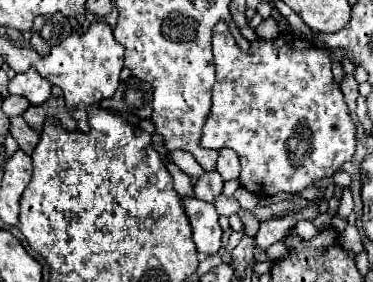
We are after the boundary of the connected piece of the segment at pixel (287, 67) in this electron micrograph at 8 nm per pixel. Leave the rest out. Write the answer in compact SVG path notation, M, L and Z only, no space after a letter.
M218 21L212 31L212 51L216 65L216 83L212 89L212 109L202 127L200 147L234 149L242 163L240 183L250 193L272 197L280 191L302 191L308 183L330 177L338 167L352 159L356 151L356 127L348 115L342 93L332 81L332 63L348 57L346 49L320 49L308 39L282 33L272 41L258 39L248 51L238 49L228 25Z

